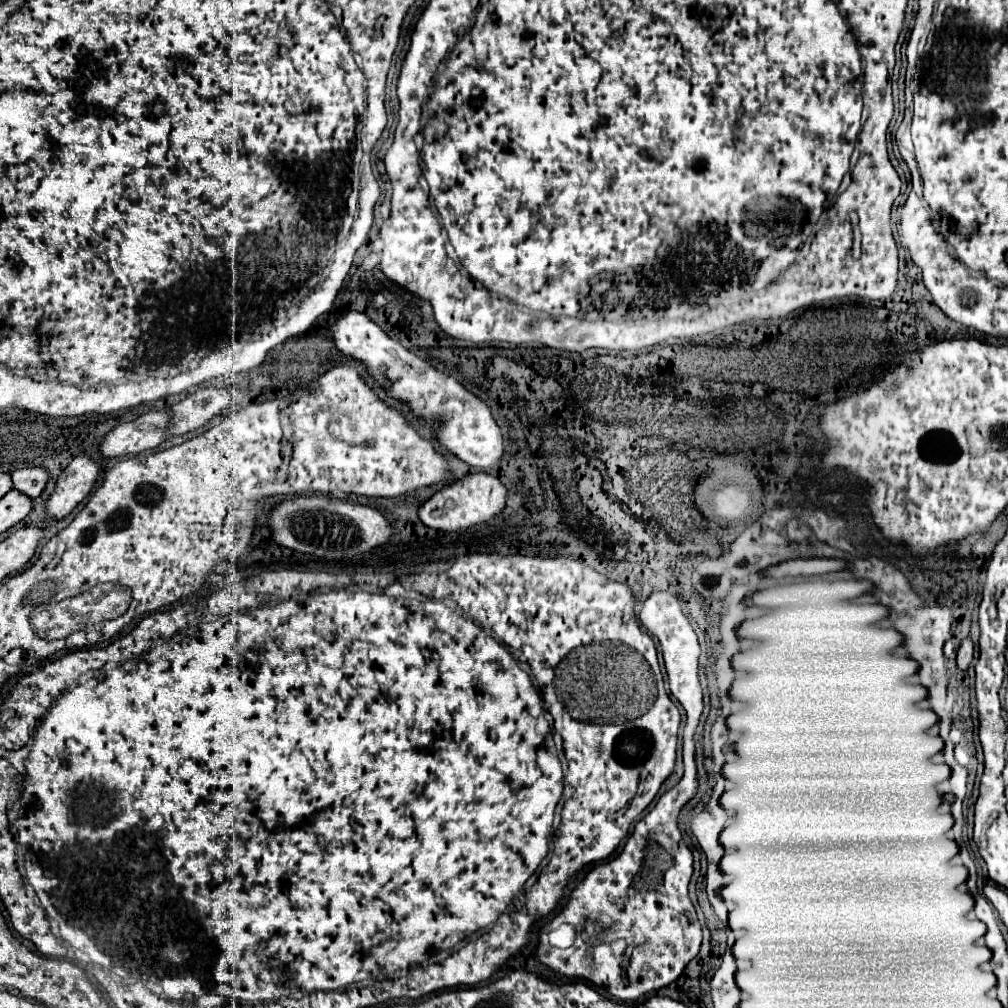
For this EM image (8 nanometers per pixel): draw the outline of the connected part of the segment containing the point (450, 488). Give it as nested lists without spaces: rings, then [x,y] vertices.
[[[475,472],[467,474],[465,478],[459,478],[451,484],[445,484],[439,492],[435,492],[425,504],[419,506],[419,518],[425,526],[435,530],[461,530],[469,528],[473,524],[481,524],[491,520],[495,514],[499,514],[505,508],[505,486],[491,474]]]

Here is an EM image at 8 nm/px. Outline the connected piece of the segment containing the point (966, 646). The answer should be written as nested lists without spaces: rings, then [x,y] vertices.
[[[965,638],[959,646],[959,652],[957,652],[957,668],[961,672],[965,672],[971,664],[971,660],[973,660],[973,642],[971,642],[971,638]]]

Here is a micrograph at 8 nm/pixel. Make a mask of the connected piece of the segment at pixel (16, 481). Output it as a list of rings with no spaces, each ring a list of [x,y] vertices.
[[[21,468],[21,470],[15,470],[15,472],[11,474],[11,480],[13,480],[13,488],[15,488],[15,490],[19,490],[19,492],[25,494],[27,498],[35,500],[35,498],[43,492],[43,488],[45,488],[49,476],[45,474],[45,470]]]

